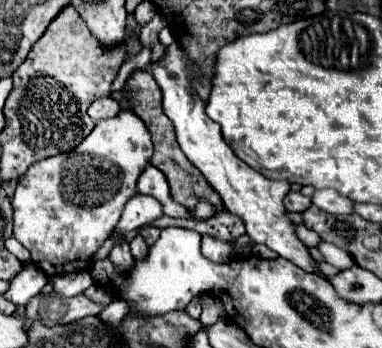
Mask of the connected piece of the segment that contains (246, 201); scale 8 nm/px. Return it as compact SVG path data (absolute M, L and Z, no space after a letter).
M172 43L166 51L166 57L160 63L154 63L150 71L156 83L162 87L164 113L170 117L170 121L176 127L176 135L182 151L200 169L200 173L216 189L216 193L222 197L224 207L230 213L242 217L248 237L252 237L254 243L262 243L270 247L280 257L292 261L300 269L322 275L318 269L318 263L310 257L308 247L296 237L294 223L288 219L284 197L290 191L290 183L266 179L262 173L258 173L256 169L252 169L232 153L228 143L222 139L220 125L216 125L210 117L206 117L204 101L190 87L188 75L192 71L190 71L190 59L186 57L186 53L176 43Z

